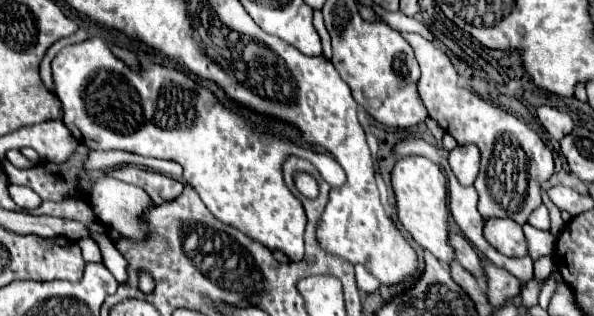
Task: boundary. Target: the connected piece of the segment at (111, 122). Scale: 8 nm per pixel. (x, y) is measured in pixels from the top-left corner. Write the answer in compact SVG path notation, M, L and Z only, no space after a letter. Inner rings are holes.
M90 37L82 43L64 47L52 61L54 95L62 103L64 125L80 143L90 149L122 149L144 157L178 161L184 167L186 183L198 191L200 199L214 217L242 231L250 239L260 241L270 251L280 249L290 257L290 261L300 261L304 257L306 213L300 205L300 199L296 199L284 183L282 163L290 155L302 157L318 169L318 173L328 181L330 187L340 187L346 181L344 169L330 155L318 155L266 131L256 133L254 129L250 129L246 119L226 111L216 103L214 95L206 87L198 87L182 71L156 65L152 60L141 64L142 69L138 73L132 71L126 63L114 57L114 53L100 37Z

